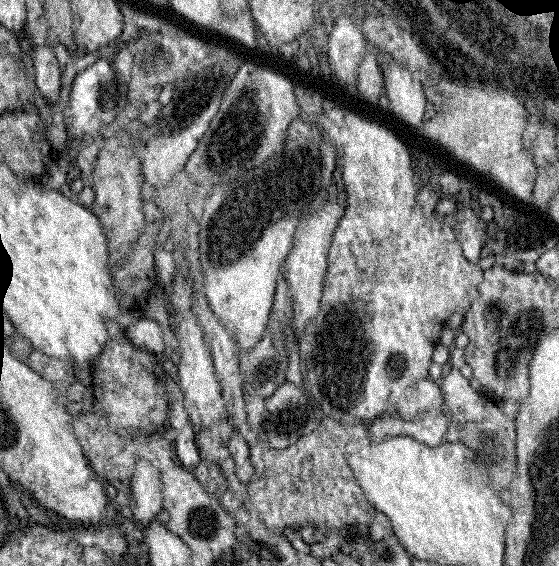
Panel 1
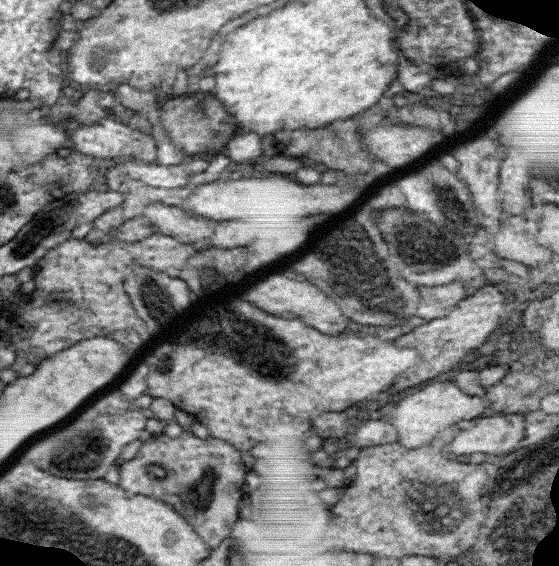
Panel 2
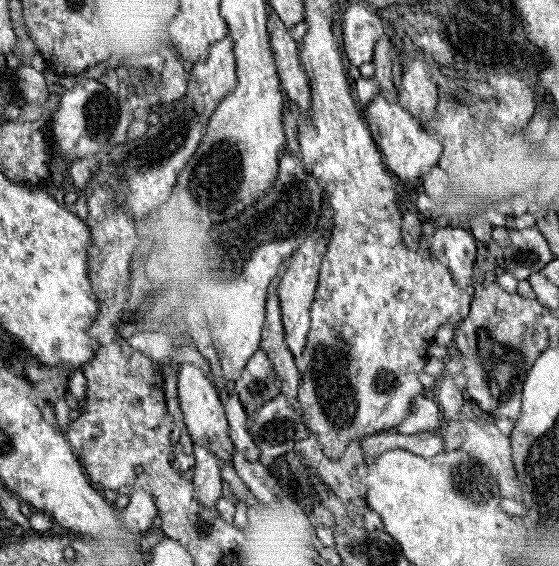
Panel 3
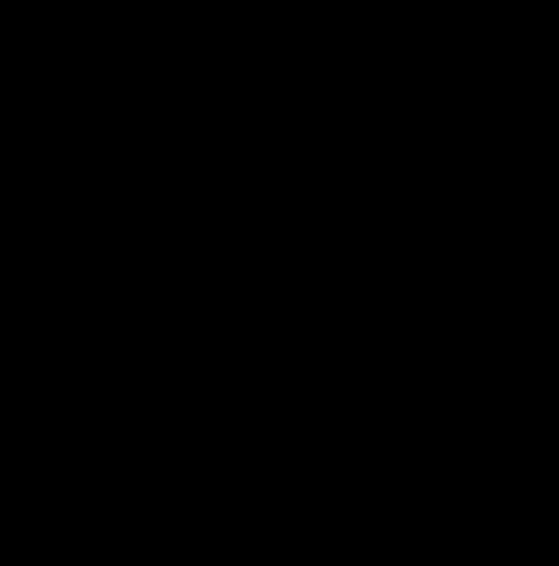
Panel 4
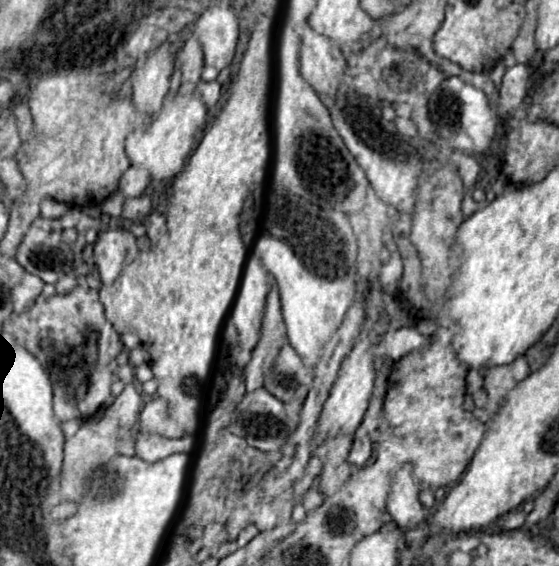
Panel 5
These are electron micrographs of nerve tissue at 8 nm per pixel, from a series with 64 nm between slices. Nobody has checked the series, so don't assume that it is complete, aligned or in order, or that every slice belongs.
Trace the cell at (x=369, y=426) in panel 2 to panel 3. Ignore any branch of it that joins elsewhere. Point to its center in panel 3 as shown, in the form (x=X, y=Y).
(x=437, y=184)

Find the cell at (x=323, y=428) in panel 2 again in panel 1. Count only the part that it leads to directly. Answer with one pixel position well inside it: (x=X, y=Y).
(x=429, y=196)

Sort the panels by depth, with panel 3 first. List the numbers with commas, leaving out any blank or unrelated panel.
3, 5, 1, 2

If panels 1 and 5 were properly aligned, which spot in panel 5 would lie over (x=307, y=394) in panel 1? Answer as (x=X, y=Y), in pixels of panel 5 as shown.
(x=239, y=399)

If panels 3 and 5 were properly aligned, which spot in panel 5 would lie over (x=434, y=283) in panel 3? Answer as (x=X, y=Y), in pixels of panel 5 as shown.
(x=138, y=287)

